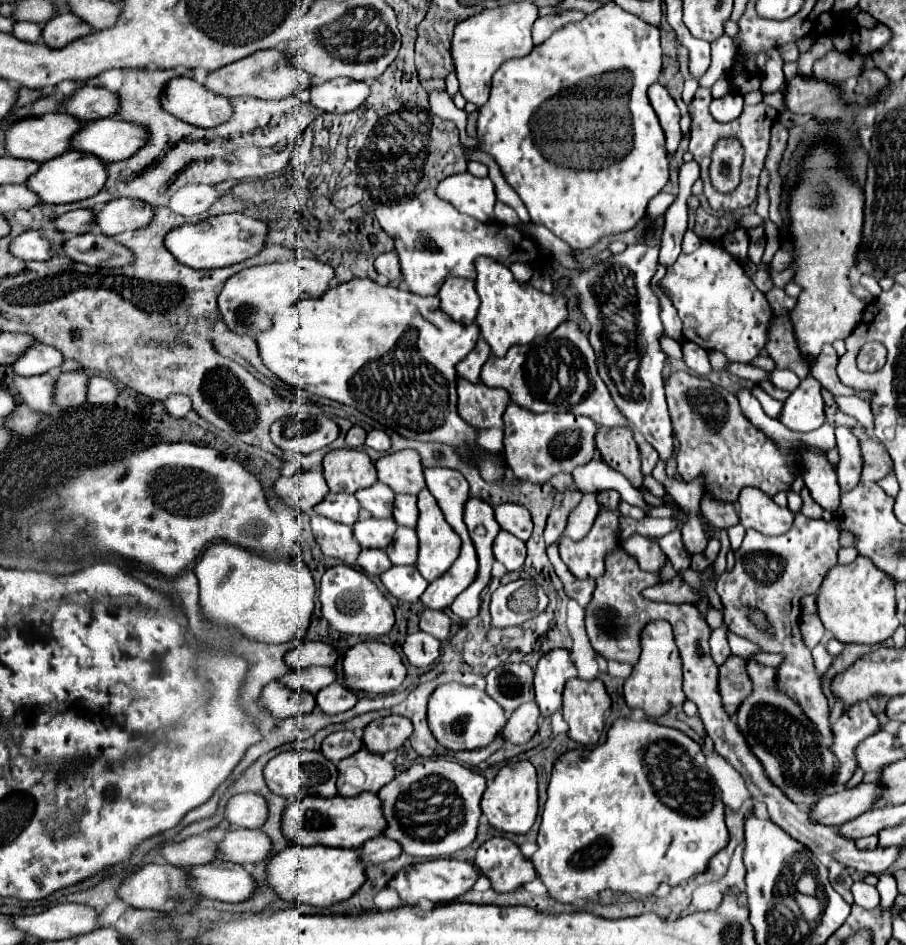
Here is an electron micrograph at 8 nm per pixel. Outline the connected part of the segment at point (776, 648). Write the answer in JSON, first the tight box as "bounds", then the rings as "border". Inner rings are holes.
{"bounds":[716,514,840,740],"border":[[[796,514],[794,526],[780,536],[764,536],[758,530],[746,530],[746,536],[740,548],[734,552],[736,564],[734,570],[720,574],[716,582],[716,592],[724,604],[724,624],[730,632],[750,640],[762,652],[782,654],[784,660],[776,668],[776,686],[786,694],[792,694],[806,718],[816,724],[820,734],[832,740],[830,722],[828,722],[828,700],[820,688],[820,674],[814,668],[808,646],[804,644],[800,632],[800,598],[816,594],[826,572],[836,566],[840,544],[838,544],[838,526],[836,522],[810,520],[804,514]],[[748,606],[756,606],[766,612],[768,622],[772,624],[772,634],[766,634],[752,626],[748,616]]]}

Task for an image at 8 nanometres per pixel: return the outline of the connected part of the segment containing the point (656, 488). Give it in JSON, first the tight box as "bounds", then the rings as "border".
{"bounds":[643,475,666,498],"border":[[[648,475],[643,479],[643,485],[650,493],[659,498],[663,498],[666,494],[664,486],[654,479],[652,475]]]}

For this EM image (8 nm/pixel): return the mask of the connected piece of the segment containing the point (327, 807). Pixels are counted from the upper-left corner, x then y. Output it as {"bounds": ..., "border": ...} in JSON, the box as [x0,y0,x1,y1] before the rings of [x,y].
{"bounds":[282,794,384,848],"border":[[[336,794],[334,798],[308,796],[300,802],[286,806],[282,814],[282,832],[284,836],[300,846],[346,846],[360,848],[366,840],[380,836],[384,832],[384,814],[380,810],[378,794],[358,794],[356,798],[342,798]]]}

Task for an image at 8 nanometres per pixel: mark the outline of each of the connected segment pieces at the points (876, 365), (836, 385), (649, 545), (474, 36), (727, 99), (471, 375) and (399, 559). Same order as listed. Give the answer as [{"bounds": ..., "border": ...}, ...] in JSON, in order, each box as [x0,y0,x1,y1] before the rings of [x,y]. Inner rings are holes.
[{"bounds":[856,342,886,372],"border":[[[868,342],[860,348],[856,362],[864,372],[876,372],[886,364],[886,348],[880,342]]]},{"bounds":[812,344,868,402],"border":[[[830,344],[824,346],[822,352],[820,352],[820,356],[818,356],[818,358],[814,360],[814,364],[812,364],[812,376],[814,376],[828,392],[832,392],[832,394],[856,396],[856,398],[868,402],[868,394],[860,394],[858,390],[852,390],[852,388],[848,388],[848,386],[844,386],[844,384],[840,382],[840,378],[836,376],[836,362],[838,362],[838,358],[836,358],[834,348],[832,348]]]},{"bounds":[622,534,668,572],"border":[[[632,534],[632,538],[622,542],[624,552],[628,552],[632,558],[636,558],[638,566],[646,572],[662,572],[668,556],[656,542],[648,542],[646,538],[640,538],[640,534]]]},{"bounds":[452,2,538,108],"border":[[[518,2],[484,10],[456,26],[452,38],[452,56],[454,56],[456,76],[460,82],[460,92],[466,98],[466,102],[476,104],[478,108],[484,106],[488,100],[492,74],[500,68],[500,64],[504,64],[514,56],[526,56],[534,48],[530,28],[536,18],[538,18],[538,8],[532,2]]]},{"bounds":[710,92,742,122],"border":[[[736,92],[722,96],[722,98],[716,98],[710,104],[710,114],[718,122],[730,122],[730,120],[738,118],[740,112],[742,112],[742,96],[736,94]]]},{"bounds":[456,338,490,382],"border":[[[480,338],[476,348],[468,354],[468,358],[464,358],[464,362],[460,362],[456,366],[458,374],[470,382],[478,382],[480,380],[480,370],[484,366],[484,362],[490,358],[490,346]]]},{"bounds":[386,526,418,566],"border":[[[398,526],[392,544],[386,548],[386,554],[390,558],[392,564],[400,564],[400,566],[414,566],[416,558],[418,558],[418,538],[416,538],[416,530],[414,528],[406,528],[406,526]]]}]

